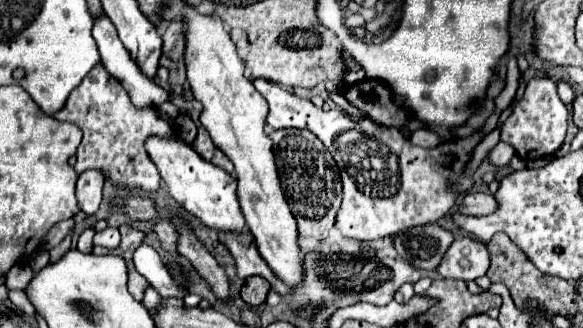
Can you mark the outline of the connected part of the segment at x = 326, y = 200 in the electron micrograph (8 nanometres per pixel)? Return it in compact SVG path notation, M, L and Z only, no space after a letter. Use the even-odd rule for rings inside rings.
M277 129L271 133L271 139L279 179L285 199L299 223L299 235L327 239L341 205L341 177L333 155L325 149L319 137L307 129Z

